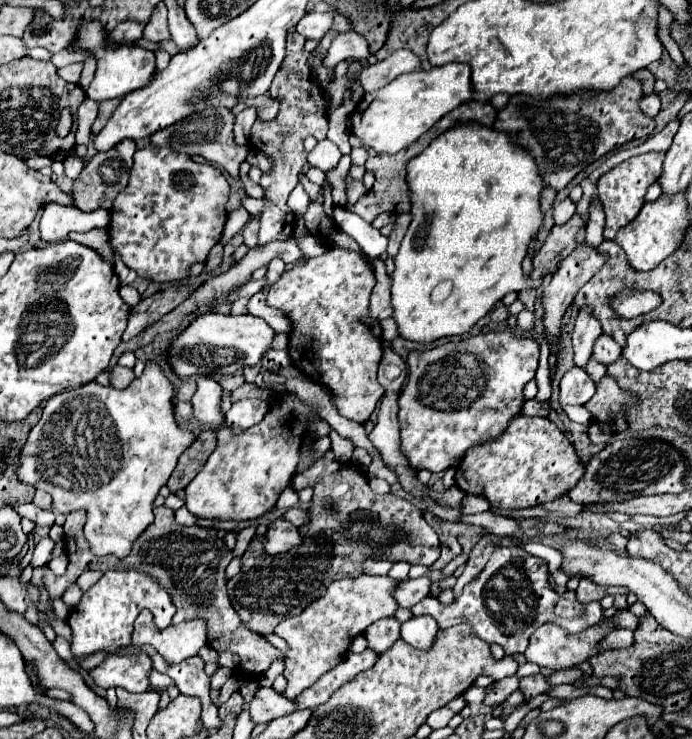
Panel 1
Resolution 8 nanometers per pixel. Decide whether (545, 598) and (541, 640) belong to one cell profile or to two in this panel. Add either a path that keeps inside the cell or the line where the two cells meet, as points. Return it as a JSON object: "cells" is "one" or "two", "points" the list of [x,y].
{"cells":"two","points":[[524,654],[530,637],[543,624],[556,624],[569,634],[576,634],[585,631],[587,628],[599,625],[604,619]]}

